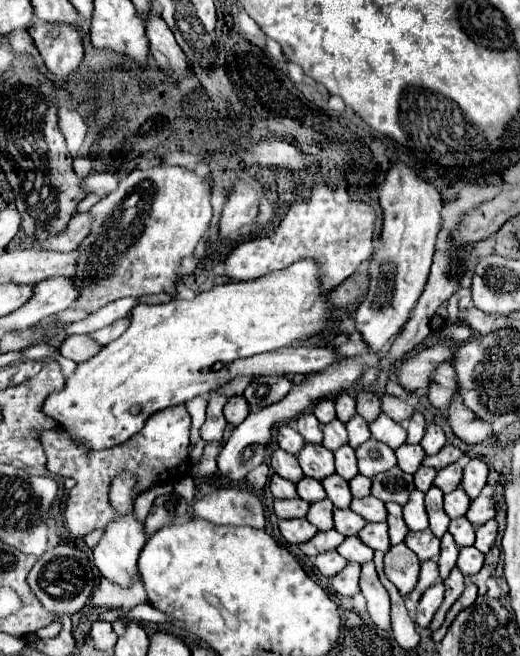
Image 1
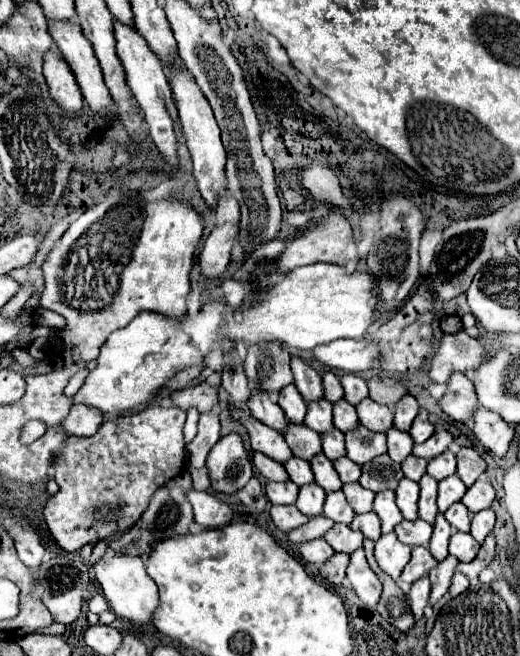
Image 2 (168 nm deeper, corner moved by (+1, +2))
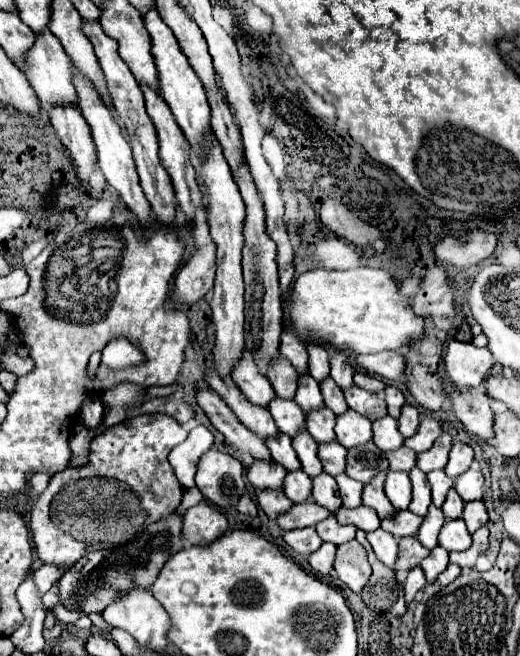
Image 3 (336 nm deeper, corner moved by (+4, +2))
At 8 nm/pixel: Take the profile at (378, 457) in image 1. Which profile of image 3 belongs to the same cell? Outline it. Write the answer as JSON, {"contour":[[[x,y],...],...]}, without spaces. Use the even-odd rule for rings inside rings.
{"contour":[[[348,410],[344,416],[338,416],[336,420],[336,440],[348,450],[368,444],[372,434],[372,422],[352,410]]]}

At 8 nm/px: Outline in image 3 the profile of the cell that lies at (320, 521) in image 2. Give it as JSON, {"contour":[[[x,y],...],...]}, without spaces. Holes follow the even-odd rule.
{"contour":[[[308,500],[308,504],[296,504],[292,506],[284,516],[280,516],[278,526],[282,530],[294,530],[294,528],[308,528],[316,526],[318,522],[328,518],[328,510],[314,504],[314,500]]]}

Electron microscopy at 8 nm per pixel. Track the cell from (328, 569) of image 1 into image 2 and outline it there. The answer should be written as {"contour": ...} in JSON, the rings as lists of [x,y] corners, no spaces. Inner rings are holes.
{"contour":[[[323,538],[311,540],[311,542],[307,542],[307,544],[299,544],[299,552],[301,552],[301,556],[303,556],[307,562],[313,562],[313,564],[317,564],[317,566],[321,566],[323,562],[327,562],[327,560],[335,554],[335,550],[333,550]]]}

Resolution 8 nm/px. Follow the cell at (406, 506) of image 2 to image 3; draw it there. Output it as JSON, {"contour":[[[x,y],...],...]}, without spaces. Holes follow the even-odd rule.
{"contour":[[[388,472],[384,492],[396,510],[408,510],[412,500],[412,484],[404,472]]]}

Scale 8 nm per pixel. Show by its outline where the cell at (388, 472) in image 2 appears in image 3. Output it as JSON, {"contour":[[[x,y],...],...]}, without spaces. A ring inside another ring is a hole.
{"contour":[[[368,442],[364,450],[358,448],[348,450],[348,468],[346,474],[362,484],[370,484],[378,472],[388,472],[388,460],[374,442]]]}

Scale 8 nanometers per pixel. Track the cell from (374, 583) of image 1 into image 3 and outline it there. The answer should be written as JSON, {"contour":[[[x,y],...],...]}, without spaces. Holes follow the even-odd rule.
{"contour":[[[352,540],[348,544],[340,544],[336,552],[336,564],[334,570],[338,578],[354,592],[362,594],[364,586],[370,580],[370,564],[366,558],[366,550],[362,548],[360,542]]]}

